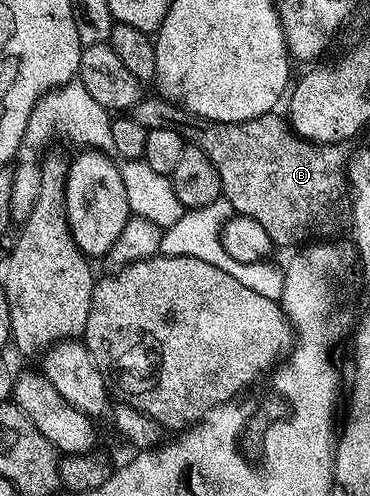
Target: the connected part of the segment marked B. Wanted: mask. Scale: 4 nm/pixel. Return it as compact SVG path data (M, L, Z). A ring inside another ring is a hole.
M147 95L138 101L138 105L132 109L132 115L136 122L140 122L140 126L145 128L171 128L176 130L176 134L180 134L186 139L187 145L204 150L204 154L208 154L208 162L212 162L212 166L216 166L216 174L220 174L220 182L222 183L222 196L227 202L234 207L235 213L239 216L247 216L252 218L252 222L260 222L260 226L264 226L264 230L268 233L271 245L278 246L283 244L284 247L293 249L295 246L305 246L311 242L322 242L327 238L334 238L338 231L348 224L348 152L342 144L311 144L309 141L301 139L294 135L290 126L285 119L282 120L278 114L267 114L257 116L251 120L244 122L216 122L215 120L206 120L202 116L194 116L188 109L182 105L174 103L173 100L167 100L161 95Z

